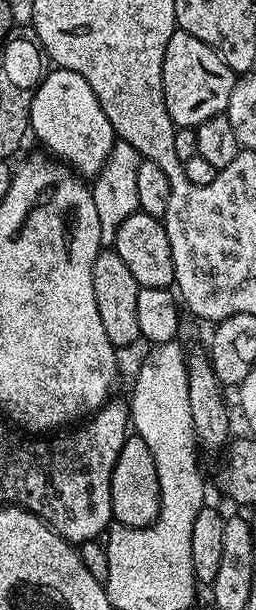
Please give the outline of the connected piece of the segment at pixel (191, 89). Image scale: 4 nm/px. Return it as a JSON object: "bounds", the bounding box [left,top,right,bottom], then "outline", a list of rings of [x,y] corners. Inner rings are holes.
{"bounds":[163,29,235,129],"outline":[[[180,29],[174,31],[171,41],[167,41],[167,49],[163,53],[163,97],[167,105],[167,113],[177,127],[196,129],[207,117],[225,114],[231,101],[231,89],[235,82],[235,72],[225,64],[223,57],[215,53],[199,37],[191,37],[191,33]]]}

